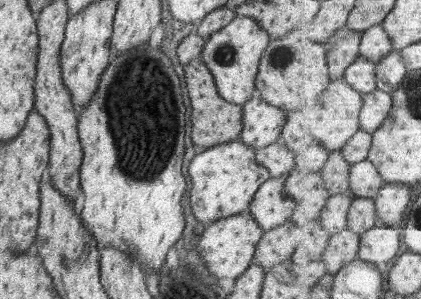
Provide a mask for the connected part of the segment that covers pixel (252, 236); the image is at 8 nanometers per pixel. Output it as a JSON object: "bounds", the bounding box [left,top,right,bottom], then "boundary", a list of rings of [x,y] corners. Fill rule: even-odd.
{"bounds":[197,212,264,279],"boundary":[[[248,212],[229,216],[207,226],[207,230],[203,232],[203,236],[201,236],[199,244],[197,244],[197,252],[199,252],[201,260],[205,262],[205,266],[207,266],[211,276],[214,275],[217,279],[236,279],[253,262],[257,243],[261,240],[263,234],[264,232],[259,227],[259,223]]]}

